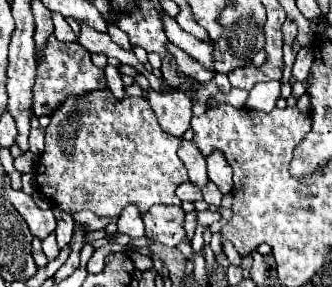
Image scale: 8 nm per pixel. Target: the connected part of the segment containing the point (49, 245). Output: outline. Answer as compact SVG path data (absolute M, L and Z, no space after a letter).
M51 233L47 239L43 239L43 251L45 251L45 255L47 255L49 261L53 261L59 255L59 247L57 247L57 241L55 241L55 233Z

